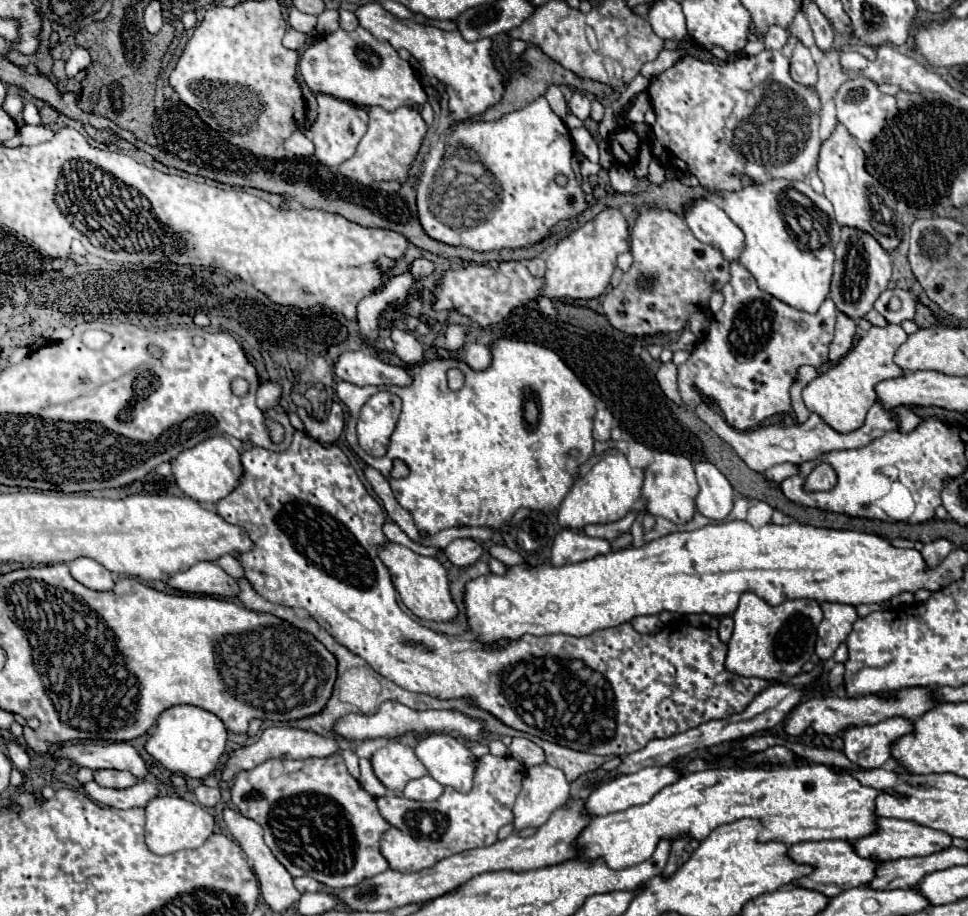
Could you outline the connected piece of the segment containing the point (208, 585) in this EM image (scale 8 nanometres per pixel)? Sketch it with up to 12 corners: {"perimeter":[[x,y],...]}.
{"perimeter":[[210,561],[176,573],[168,585],[184,593],[234,599],[236,579]]}

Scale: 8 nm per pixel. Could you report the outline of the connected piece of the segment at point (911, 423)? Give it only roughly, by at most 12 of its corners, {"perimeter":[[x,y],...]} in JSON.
{"perimeter":[[896,407],[900,417],[900,431],[916,429],[922,419],[916,413]]}

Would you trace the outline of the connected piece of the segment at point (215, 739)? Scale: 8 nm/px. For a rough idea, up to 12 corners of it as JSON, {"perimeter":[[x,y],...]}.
{"perimeter":[[194,705],[160,713],[146,753],[200,781],[216,771],[228,731]]}

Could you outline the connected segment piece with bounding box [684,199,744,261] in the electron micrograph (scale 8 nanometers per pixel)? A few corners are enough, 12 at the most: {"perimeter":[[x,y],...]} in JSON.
{"perimeter":[[710,199],[684,215],[694,237],[738,261],[744,233]]}

